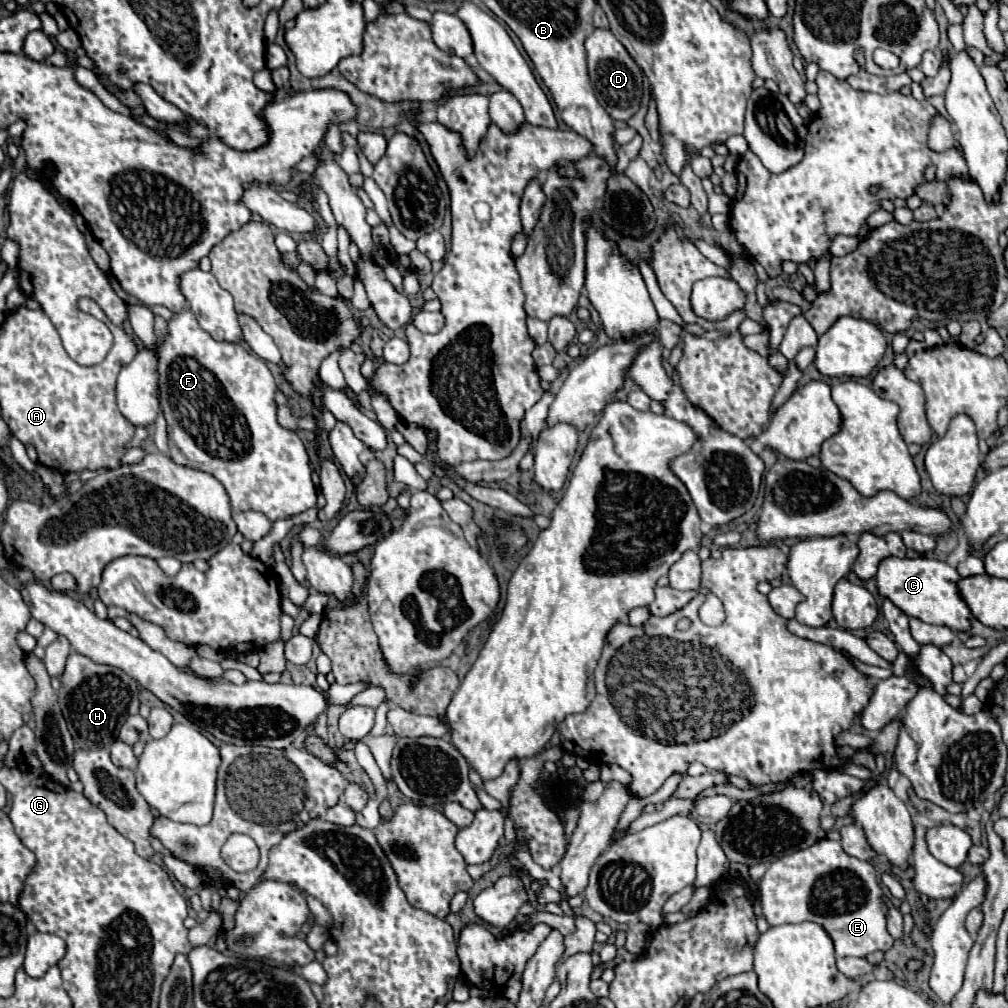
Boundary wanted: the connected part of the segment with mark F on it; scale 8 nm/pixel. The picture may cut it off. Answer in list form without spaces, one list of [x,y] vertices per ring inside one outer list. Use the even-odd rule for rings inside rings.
[[[191,310],[175,314],[167,326],[169,338],[161,344],[159,354],[159,390],[169,442],[183,456],[181,464],[213,474],[227,490],[233,512],[257,510],[275,522],[315,508],[317,490],[311,480],[307,450],[295,432],[285,430],[277,422],[277,404],[273,398],[277,386],[265,360],[257,358],[241,344],[213,340],[199,328]]]

